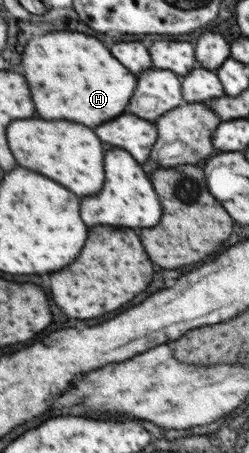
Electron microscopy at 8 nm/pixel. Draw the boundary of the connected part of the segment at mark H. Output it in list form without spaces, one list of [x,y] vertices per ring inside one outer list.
[[[53,32],[31,40],[23,52],[23,76],[31,88],[35,110],[43,120],[71,120],[83,126],[99,126],[119,114],[123,114],[129,98],[133,96],[137,78],[111,56],[111,52],[93,36],[79,32]]]

